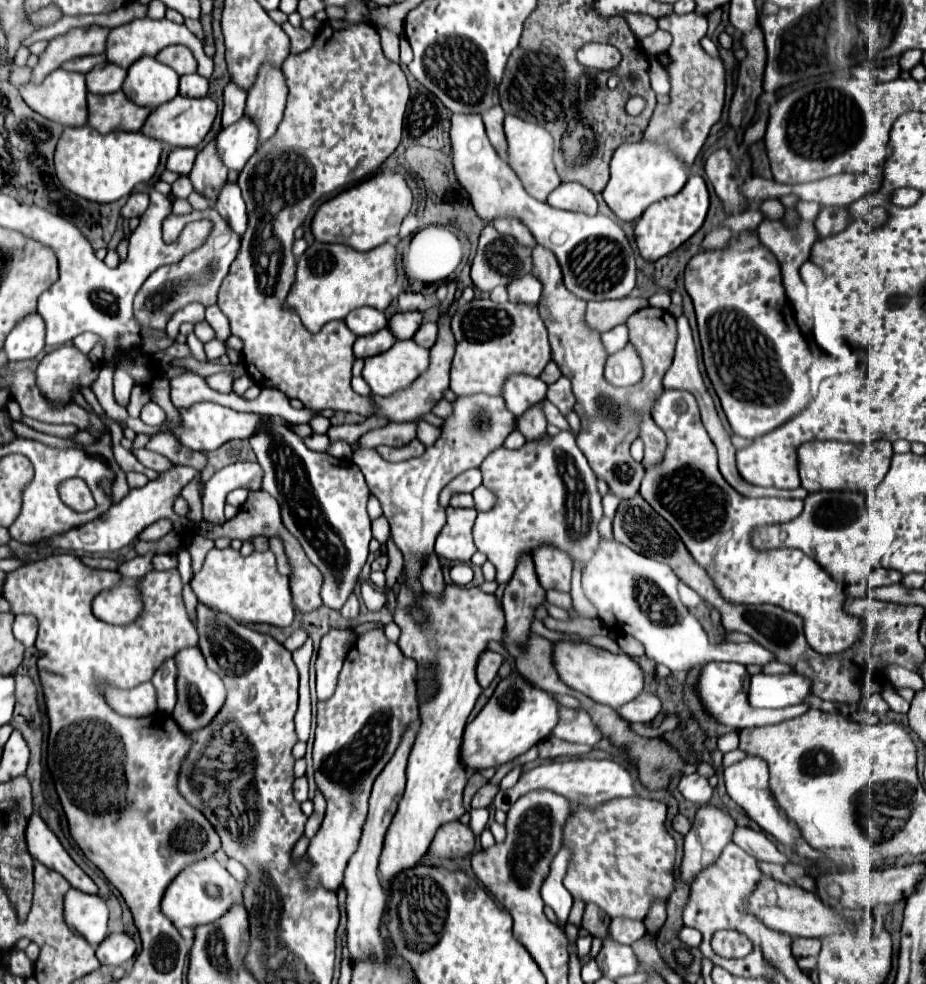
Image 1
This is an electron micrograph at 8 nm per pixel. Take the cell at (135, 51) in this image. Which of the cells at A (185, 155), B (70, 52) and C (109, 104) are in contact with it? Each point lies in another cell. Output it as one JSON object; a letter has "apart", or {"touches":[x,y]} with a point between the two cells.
{"A":"apart","B":{"touches":[106,40]},"C":"apart"}

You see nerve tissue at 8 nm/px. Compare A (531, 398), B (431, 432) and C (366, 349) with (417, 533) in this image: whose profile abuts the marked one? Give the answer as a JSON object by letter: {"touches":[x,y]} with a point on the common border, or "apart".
{"A":{"touches":[507,409]},"B":{"touches":[437,439]},"C":"apart"}

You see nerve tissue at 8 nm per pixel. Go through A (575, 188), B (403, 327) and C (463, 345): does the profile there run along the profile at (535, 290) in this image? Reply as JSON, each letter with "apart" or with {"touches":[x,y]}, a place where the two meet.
{"A":"apart","B":"apart","C":{"touches":[522,302]}}

